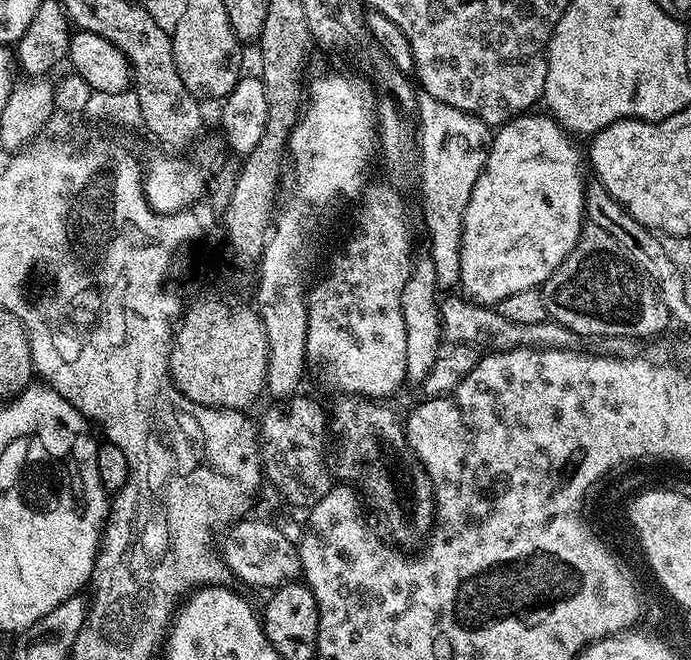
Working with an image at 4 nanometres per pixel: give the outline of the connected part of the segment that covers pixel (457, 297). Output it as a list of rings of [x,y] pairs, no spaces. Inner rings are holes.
[[[460,294],[449,295],[447,299],[441,303],[440,320],[444,323],[445,337],[453,345],[477,345],[488,350],[503,350],[519,346],[568,346],[573,343],[572,332],[561,324],[545,322],[534,326],[518,326],[518,322],[506,322],[506,318],[502,318],[495,307],[474,304]]]

